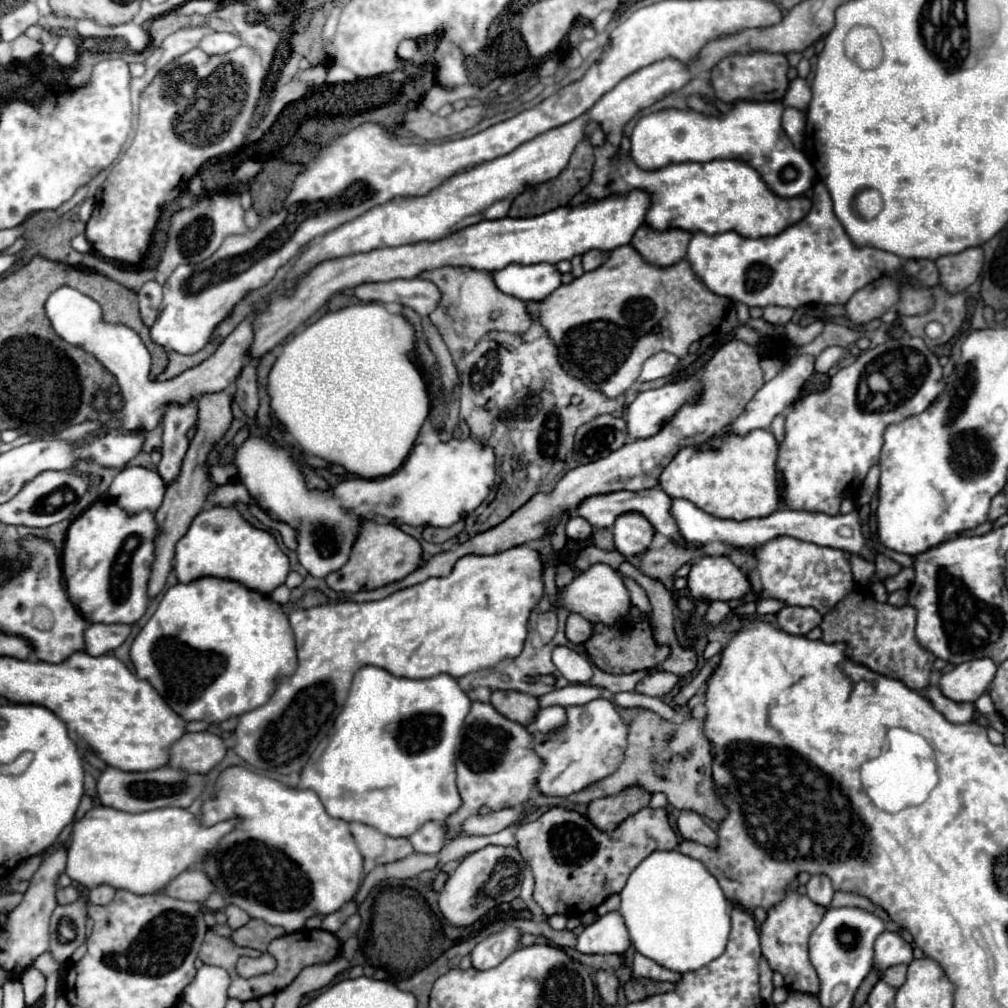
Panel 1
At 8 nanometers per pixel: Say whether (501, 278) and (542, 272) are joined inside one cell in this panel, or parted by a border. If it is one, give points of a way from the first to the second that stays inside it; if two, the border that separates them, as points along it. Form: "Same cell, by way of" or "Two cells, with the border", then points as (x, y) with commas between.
Same cell, by way of (521, 277)

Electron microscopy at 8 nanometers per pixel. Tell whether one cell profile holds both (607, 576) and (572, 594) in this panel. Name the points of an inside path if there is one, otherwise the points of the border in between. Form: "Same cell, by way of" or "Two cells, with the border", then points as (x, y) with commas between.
Same cell, by way of (589, 587)

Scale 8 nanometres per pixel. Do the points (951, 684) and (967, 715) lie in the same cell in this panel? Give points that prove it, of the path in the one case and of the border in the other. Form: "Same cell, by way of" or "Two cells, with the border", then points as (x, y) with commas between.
Two cells, with the border (935, 681), (942, 689), (943, 695), (946, 695), (949, 699), (975, 704)

